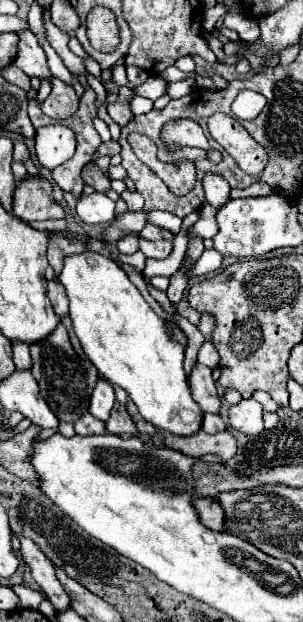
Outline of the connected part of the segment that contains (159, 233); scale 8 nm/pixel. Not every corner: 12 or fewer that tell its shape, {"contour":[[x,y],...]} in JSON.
{"contour":[[147,223],[141,237],[149,241],[173,239],[173,233]]}

